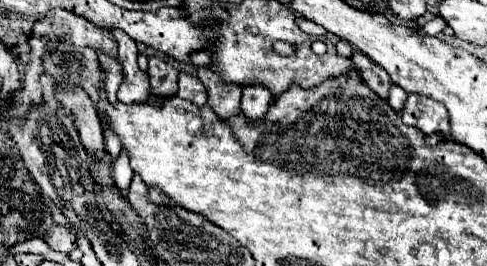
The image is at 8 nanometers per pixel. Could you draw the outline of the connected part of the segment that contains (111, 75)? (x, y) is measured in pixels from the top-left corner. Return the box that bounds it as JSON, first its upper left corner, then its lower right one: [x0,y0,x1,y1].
[99,52,121,104]

